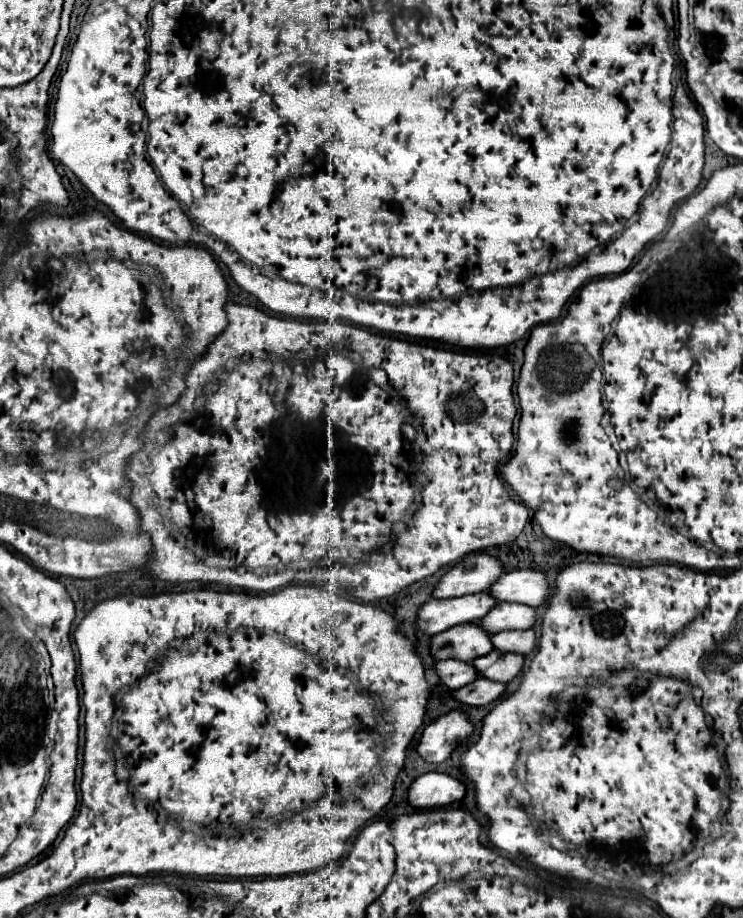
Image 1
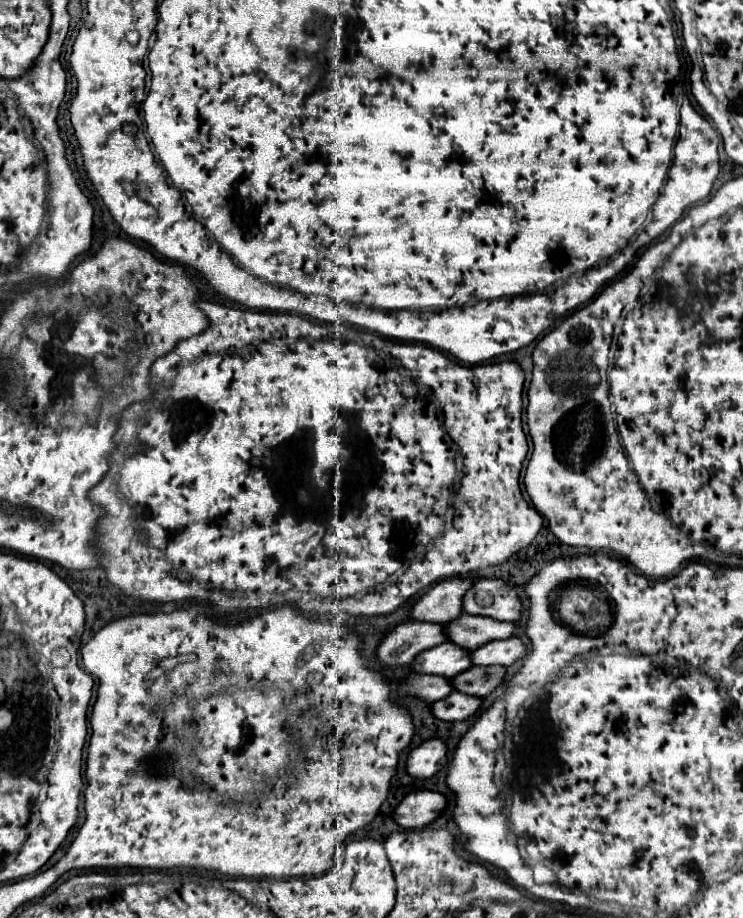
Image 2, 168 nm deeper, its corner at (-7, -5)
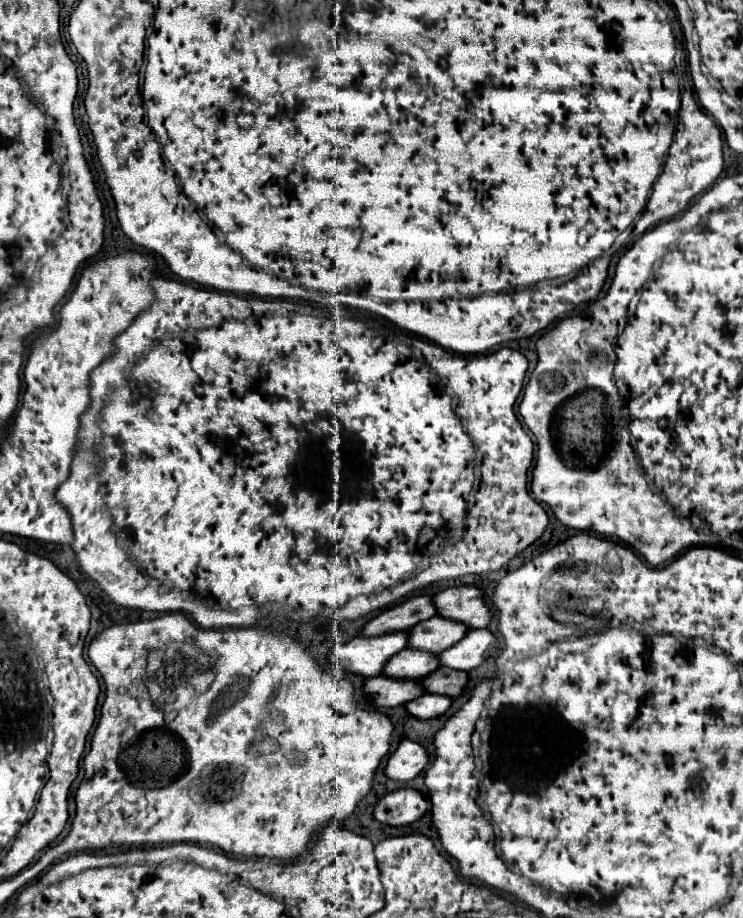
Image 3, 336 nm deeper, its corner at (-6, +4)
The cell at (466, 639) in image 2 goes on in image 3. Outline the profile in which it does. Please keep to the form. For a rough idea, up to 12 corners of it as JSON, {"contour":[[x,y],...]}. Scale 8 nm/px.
{"contour":[[431,617],[411,629],[411,647],[443,653],[469,627]]}

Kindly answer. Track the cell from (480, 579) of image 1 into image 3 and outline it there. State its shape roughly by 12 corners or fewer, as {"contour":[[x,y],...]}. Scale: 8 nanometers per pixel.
{"contour":[[415,595],[385,609],[363,635],[411,629],[437,615],[433,595]]}

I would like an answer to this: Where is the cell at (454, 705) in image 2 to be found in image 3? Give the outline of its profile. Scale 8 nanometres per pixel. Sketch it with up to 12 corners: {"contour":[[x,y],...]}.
{"contour":[[425,693],[407,703],[417,719],[433,719],[451,707],[453,699]]}

